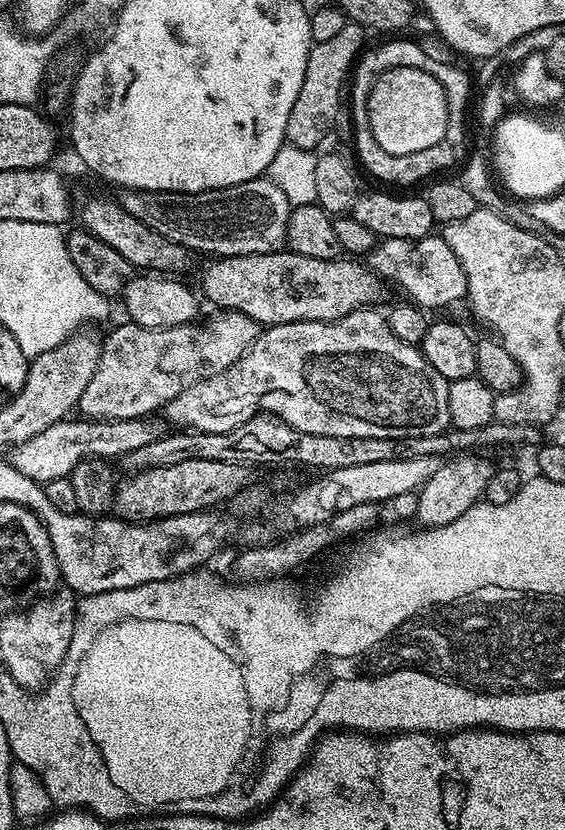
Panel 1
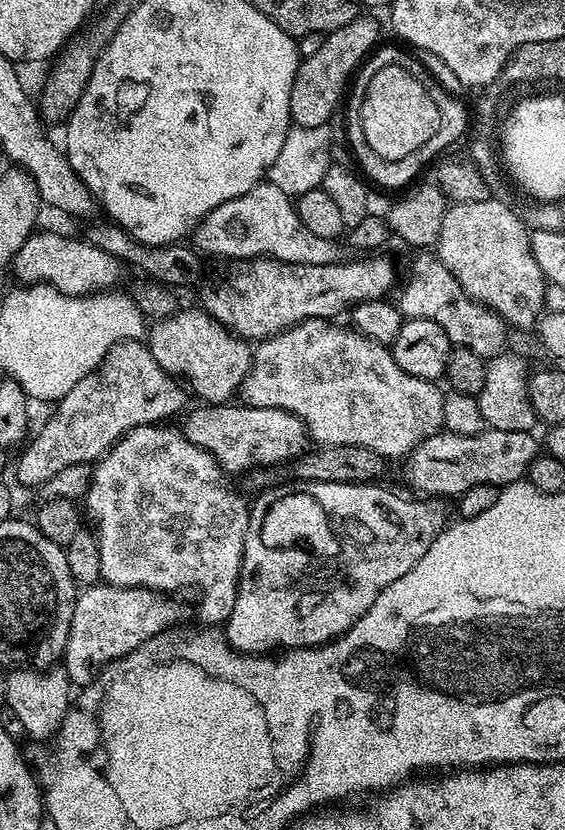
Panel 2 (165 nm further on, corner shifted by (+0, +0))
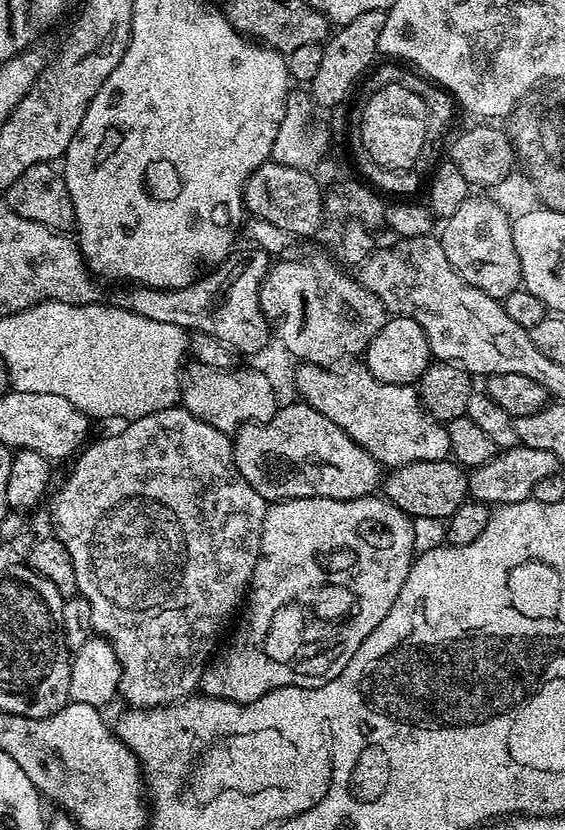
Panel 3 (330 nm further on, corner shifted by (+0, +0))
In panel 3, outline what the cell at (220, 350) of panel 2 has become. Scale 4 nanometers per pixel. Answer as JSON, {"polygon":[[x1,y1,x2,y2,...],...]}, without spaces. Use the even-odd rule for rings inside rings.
{"polygon":[[192,362,187,365,186,375,182,380,182,406,187,412,194,414,194,418,232,434,244,424,261,424,272,418,276,413,278,401,276,401,276,388,272,385,271,378,256,368,240,366,235,370,218,370,214,366]]}

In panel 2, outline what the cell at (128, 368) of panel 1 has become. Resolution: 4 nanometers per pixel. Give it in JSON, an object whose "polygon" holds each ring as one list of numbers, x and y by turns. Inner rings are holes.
{"polygon":[[123,340,120,344,114,345,106,354,104,361,90,374,86,374,86,378,82,378,82,382,78,382,74,390,67,392,53,407,56,409,53,410,52,417,41,426,37,436,35,433,27,441,26,447,19,453,21,456,16,464,17,478,36,490,48,479,53,478,54,474,61,473,66,466,75,466,78,463,91,465,104,453,109,452,130,430,147,424,168,422,175,412,183,413,184,392,186,396,185,385,177,377,162,370,158,362,154,362,154,354,150,354,147,343]]}

